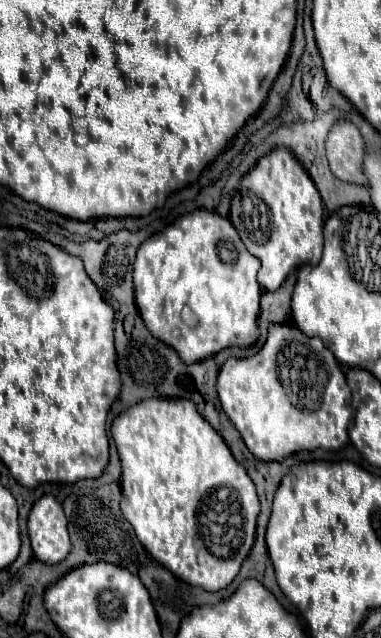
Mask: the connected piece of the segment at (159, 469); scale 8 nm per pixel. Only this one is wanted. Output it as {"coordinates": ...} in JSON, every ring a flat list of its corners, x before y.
{"coordinates":[[186,398,140,400,114,418,112,436,122,462,120,508,142,546,180,580,208,592,226,588,240,572,242,560,254,544,260,504,250,476,234,460,222,436,200,416,194,402]]}

